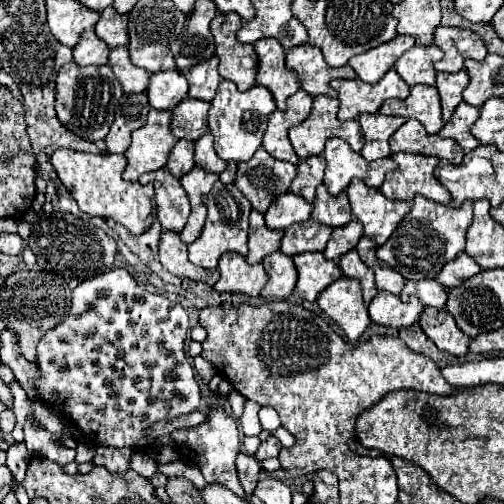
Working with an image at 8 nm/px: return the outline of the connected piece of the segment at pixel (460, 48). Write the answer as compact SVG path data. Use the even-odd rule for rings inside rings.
M439 27L435 31L435 45L443 51L443 59L435 63L435 71L459 73L467 57L481 61L487 55L487 47L479 35L459 27Z

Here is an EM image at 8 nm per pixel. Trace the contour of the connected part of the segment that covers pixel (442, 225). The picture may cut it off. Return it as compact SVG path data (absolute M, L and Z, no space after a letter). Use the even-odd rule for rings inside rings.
M417 195L413 203L411 211L403 217L387 243L377 247L375 255L405 279L437 279L443 265L465 251L465 231L473 217L473 201L465 201L461 207L451 207Z

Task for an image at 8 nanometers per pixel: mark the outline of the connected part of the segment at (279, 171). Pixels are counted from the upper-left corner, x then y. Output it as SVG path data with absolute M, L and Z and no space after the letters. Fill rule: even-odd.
M259 149L251 161L239 163L235 185L255 211L265 213L279 195L289 191L295 175L297 167L293 163L279 161L265 149Z

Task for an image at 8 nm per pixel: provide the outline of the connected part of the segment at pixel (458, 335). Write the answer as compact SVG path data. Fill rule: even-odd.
M431 307L423 309L419 317L419 325L425 331L425 335L445 353L451 353L455 357L463 357L469 353L471 337L465 335L455 319L447 311L431 311Z

